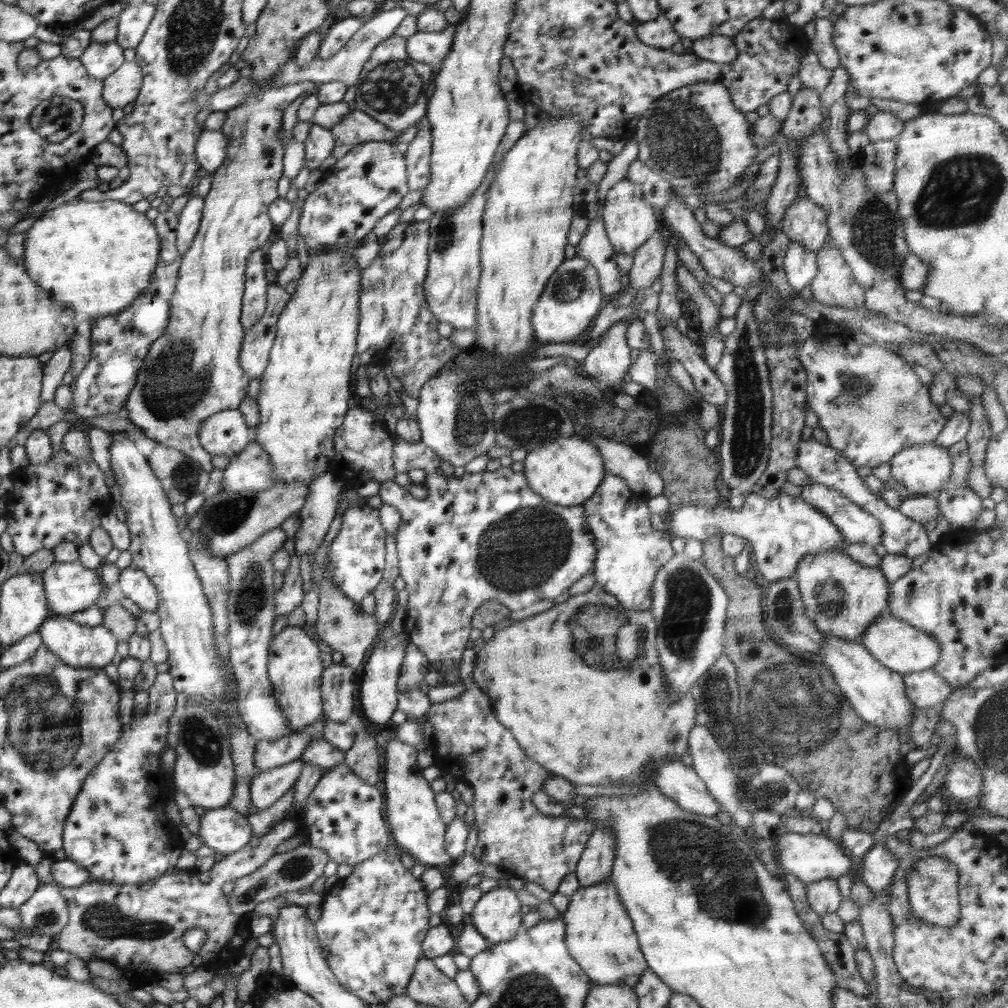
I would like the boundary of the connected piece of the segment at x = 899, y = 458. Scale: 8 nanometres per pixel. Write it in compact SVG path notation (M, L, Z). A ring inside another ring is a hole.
M934 442L904 448L890 460L890 466L890 478L905 486L913 496L935 496L951 486L953 464L949 450Z

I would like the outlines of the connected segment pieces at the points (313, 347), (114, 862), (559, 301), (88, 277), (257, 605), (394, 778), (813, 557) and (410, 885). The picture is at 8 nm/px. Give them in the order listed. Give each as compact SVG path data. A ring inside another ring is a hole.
M334 249L316 253L316 257L308 261L297 280L296 291L278 318L276 338L268 356L268 366L259 380L260 393L255 401L260 408L260 424L252 433L253 443L261 444L271 458L276 483L298 481L310 484L331 469L330 463L335 456L334 435L355 399L351 391L354 387L353 370L359 355L356 344L362 273L353 253L340 253Z
M169 671L164 673L158 673L156 679L150 689L148 690L149 700L148 700L148 709L146 713L138 718L133 719L130 723L123 724L122 732L118 741L114 744L114 748L110 752L106 753L106 756L88 773L84 783L82 783L82 788L80 788L80 794L76 795L76 800L74 806L71 808L71 814L68 815L67 822L65 822L65 827L63 830L63 849L66 855L66 859L76 862L78 865L83 867L92 878L93 881L103 881L106 883L114 884L136 884L136 883L148 883L149 881L160 878L167 871L177 864L180 857L182 847L180 842L180 831L179 827L175 824L174 821L166 817L166 803L169 797L165 787L171 783L172 776L166 775L166 772L161 767L161 751L164 746L166 746L166 740L168 740L168 730L170 730L170 724L168 720L172 718L174 714L174 709L176 706L176 696L177 692L174 688L174 679Z
M581 256L564 259L558 270L550 275L532 312L532 328L542 343L578 342L579 336L594 322L607 297L601 291L596 268Z
M118 200L69 201L38 214L32 227L24 233L26 240L22 259L26 273L48 291L50 297L70 306L76 313L76 322L88 320L92 323L100 317L118 315L126 310L144 292L144 288L148 288L156 264L160 262L160 237L152 220Z
M281 528L268 530L262 535L256 537L250 545L242 547L242 550L230 553L228 557L222 558L228 566L228 601L226 601L226 610L228 610L228 644L230 644L229 662L234 671L234 676L238 681L237 708L242 722L250 736L257 741L262 739L279 739L296 733L297 730L288 726L288 720L282 712L276 698L273 696L273 686L267 674L267 665L269 660L270 643L272 642L272 628L276 620L274 613L274 565L272 565L272 554L282 548L288 540L286 532Z
M388 740L386 744L386 772L384 790L386 795L386 820L394 840L400 844L402 851L411 854L420 865L440 867L453 865L452 856L448 856L444 844L447 825L440 818L435 794L430 783L422 776L423 768L416 762L418 748L404 744L400 740Z
M838 548L804 556L794 578L806 608L806 616L821 633L830 632L844 640L860 643L866 628L879 617L888 603L889 580L883 567L870 568L858 564L845 550Z
M386 851L354 865L352 873L344 879L334 879L329 883L320 906L322 915L315 922L314 929L332 973L346 990L358 996L363 1003L385 1006L385 1002L394 996L405 995L416 964L423 957L421 945L433 916L428 909L428 897L421 880L404 868L400 856Z

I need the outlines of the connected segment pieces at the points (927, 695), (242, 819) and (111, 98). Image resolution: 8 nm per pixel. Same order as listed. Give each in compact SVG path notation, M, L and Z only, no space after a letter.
M934 670L905 673L906 696L918 708L939 706L952 694L953 688Z
M228 805L206 809L200 818L200 830L196 837L221 857L244 848L252 840L252 834L252 826L246 816Z
M136 61L124 62L118 71L103 80L103 99L113 109L123 109L136 101L142 83L140 65Z

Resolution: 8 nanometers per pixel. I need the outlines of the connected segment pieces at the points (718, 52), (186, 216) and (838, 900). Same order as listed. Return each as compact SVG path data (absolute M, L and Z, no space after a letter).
M723 35L693 40L692 53L715 63L729 63L738 56L736 39Z
M194 194L189 197L186 206L184 206L182 213L179 215L175 245L180 256L184 256L184 253L192 245L202 220L204 205L205 199L200 195Z
M825 878L816 883L807 883L806 891L810 909L821 918L829 913L836 913L843 900L834 879Z

